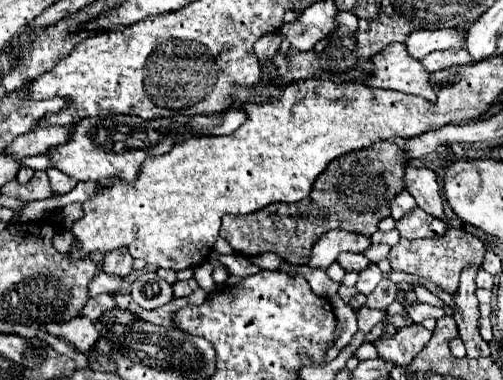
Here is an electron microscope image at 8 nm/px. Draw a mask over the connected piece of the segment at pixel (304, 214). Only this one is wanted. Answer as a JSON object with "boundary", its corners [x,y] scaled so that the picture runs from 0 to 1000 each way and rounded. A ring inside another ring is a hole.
{"boundary":[[[751,371],[732,392],[688,403],[632,461],[608,524],[588,534],[541,534],[513,561],[449,566],[441,571],[437,624],[461,645],[469,671],[509,676],[521,666],[549,666],[577,697],[612,697],[616,661],[632,624],[668,597],[724,624],[751,608],[751,582],[775,571],[775,529],[807,497],[807,424],[803,392],[783,371]]]}

